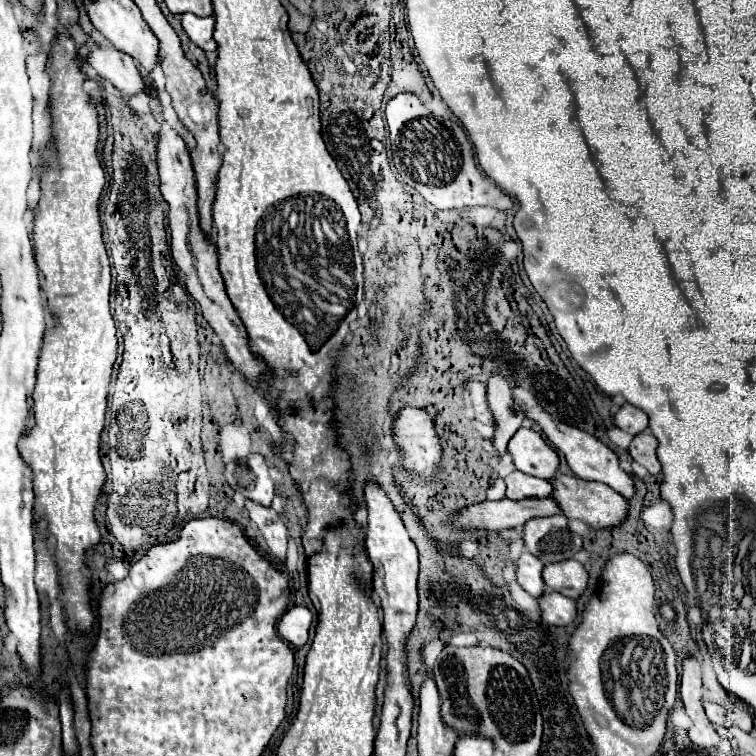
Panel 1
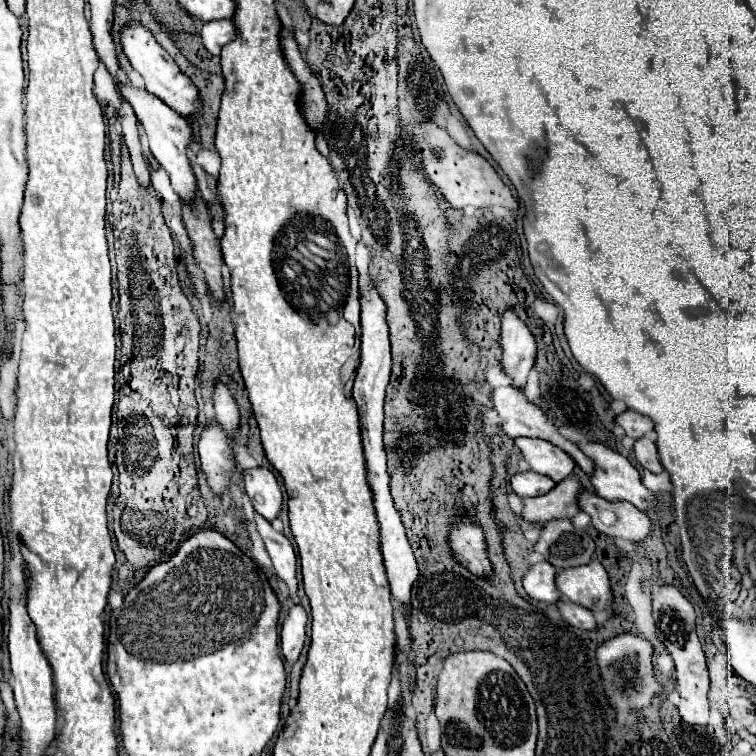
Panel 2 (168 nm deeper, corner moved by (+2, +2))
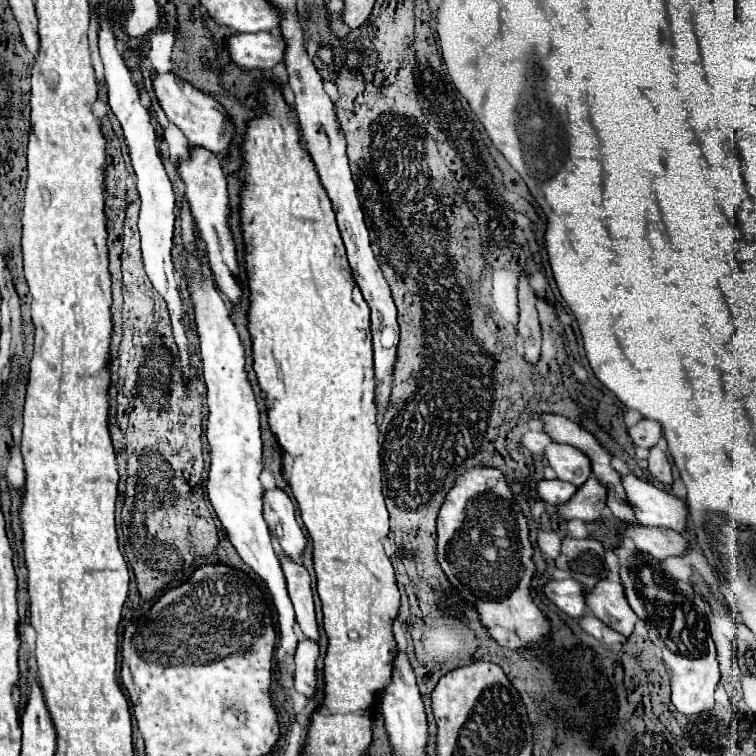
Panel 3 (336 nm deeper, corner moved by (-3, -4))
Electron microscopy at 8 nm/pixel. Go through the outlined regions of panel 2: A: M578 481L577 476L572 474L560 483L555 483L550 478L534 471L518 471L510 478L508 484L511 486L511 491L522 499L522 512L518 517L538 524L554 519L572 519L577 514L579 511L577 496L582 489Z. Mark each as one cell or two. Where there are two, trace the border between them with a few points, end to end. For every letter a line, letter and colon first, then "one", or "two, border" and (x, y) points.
A: two, border (556, 485), (545, 493), (527, 496), (522, 499)

